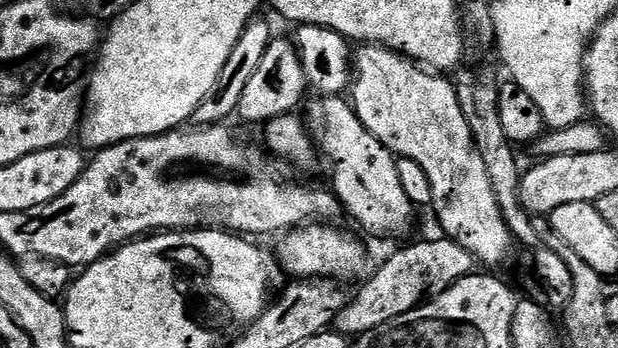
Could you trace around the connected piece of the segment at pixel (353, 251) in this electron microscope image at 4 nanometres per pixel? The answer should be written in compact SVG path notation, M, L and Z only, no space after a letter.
M304 224L288 230L278 239L279 262L295 280L333 278L347 284L367 266L367 250L351 234L334 230L331 224Z

